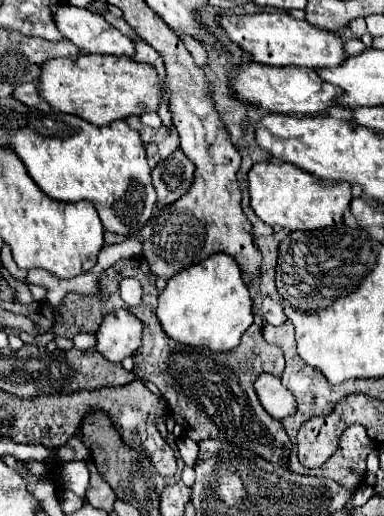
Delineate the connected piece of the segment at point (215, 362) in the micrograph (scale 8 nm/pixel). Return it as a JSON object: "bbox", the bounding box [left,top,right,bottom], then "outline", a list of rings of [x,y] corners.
{"bbox":[104,256,290,466],"outline":[[[142,256],[118,260],[104,272],[104,290],[118,292],[122,278],[136,278],[142,288],[142,304],[138,308],[130,308],[136,318],[142,320],[142,346],[134,352],[134,372],[140,380],[154,382],[156,388],[168,398],[172,406],[172,418],[176,424],[184,428],[184,434],[192,440],[228,440],[238,448],[248,448],[256,452],[260,458],[274,466],[288,466],[290,460],[290,438],[284,426],[274,420],[260,404],[258,394],[254,390],[254,382],[260,374],[280,376],[284,372],[284,356],[276,344],[268,344],[262,338],[260,326],[252,324],[236,352],[212,352],[206,348],[192,348],[184,344],[176,344],[168,338],[156,318],[156,298],[158,290],[154,286],[156,276],[150,272],[148,262]]]}

